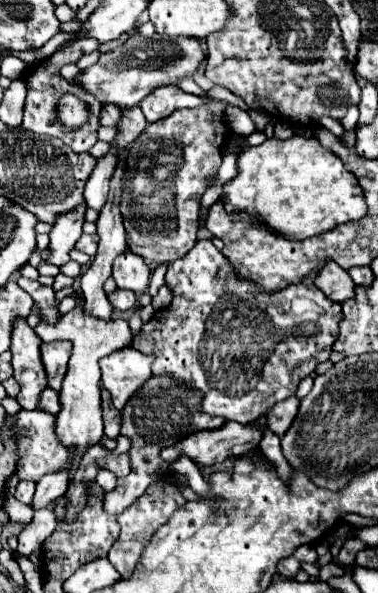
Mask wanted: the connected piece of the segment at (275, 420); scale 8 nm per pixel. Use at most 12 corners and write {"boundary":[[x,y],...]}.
{"boundary":[[295,397],[275,403],[267,427],[281,435],[297,415]]}

